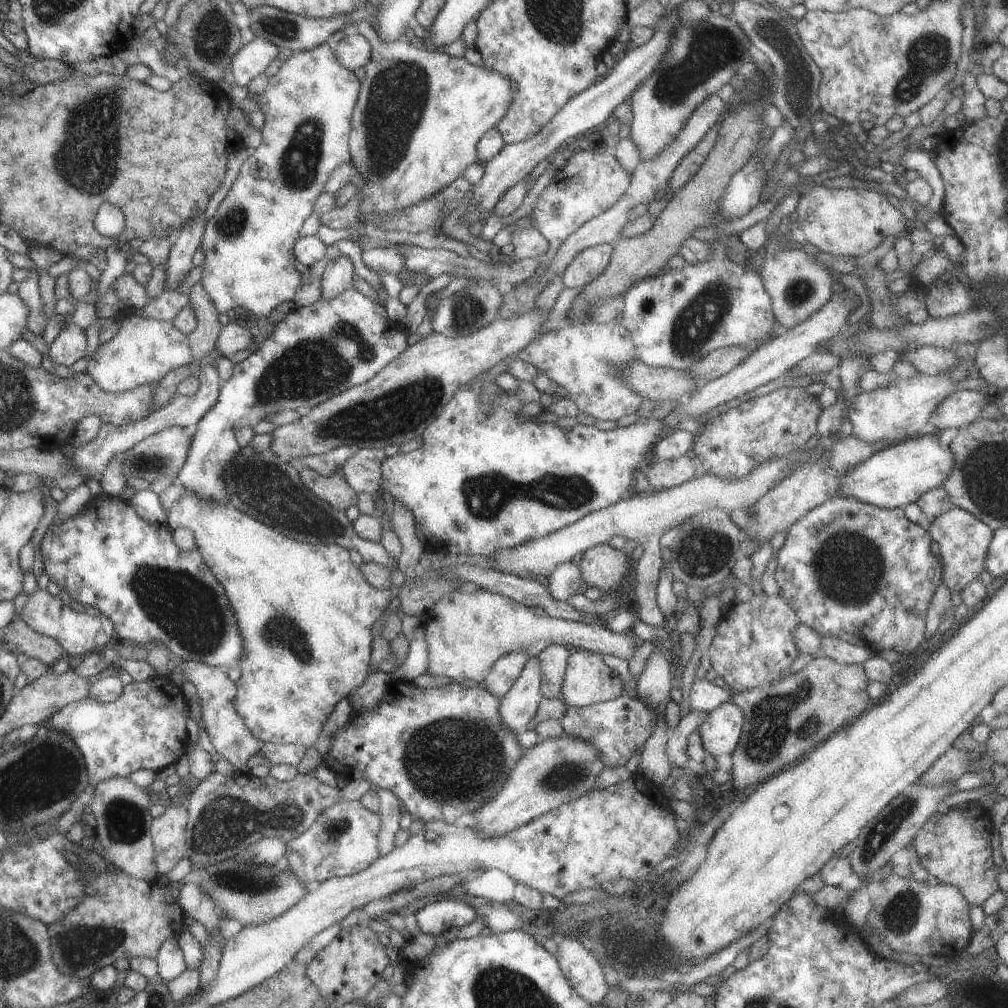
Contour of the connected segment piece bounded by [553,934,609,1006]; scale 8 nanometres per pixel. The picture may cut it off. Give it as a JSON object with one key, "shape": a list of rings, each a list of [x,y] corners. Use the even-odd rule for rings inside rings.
{"shape":[[[555,934],[553,940],[557,942],[553,956],[567,982],[573,986],[579,998],[591,1006],[599,1006],[599,1002],[603,1002],[609,992],[609,986],[603,982],[601,964],[597,964],[593,954],[581,942],[559,934]]]}

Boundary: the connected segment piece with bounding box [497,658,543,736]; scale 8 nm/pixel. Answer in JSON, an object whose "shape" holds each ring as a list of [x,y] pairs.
{"shape":[[[531,658],[513,682],[511,690],[499,700],[497,714],[501,724],[515,736],[525,732],[533,716],[537,714],[541,700],[541,668],[537,658]]]}

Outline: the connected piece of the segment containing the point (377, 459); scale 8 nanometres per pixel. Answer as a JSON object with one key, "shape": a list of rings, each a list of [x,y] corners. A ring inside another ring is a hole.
{"shape":[[[359,450],[343,462],[341,470],[351,490],[375,494],[381,488],[381,464],[387,460],[383,450]]]}

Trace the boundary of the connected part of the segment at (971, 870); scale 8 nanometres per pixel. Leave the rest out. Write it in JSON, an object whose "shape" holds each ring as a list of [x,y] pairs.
{"shape":[[[977,802],[959,804],[949,808],[947,814],[933,814],[923,828],[913,838],[913,846],[917,856],[929,872],[929,880],[945,886],[955,886],[971,908],[981,906],[989,896],[993,896],[997,886],[997,866],[991,864],[991,830],[995,828],[993,812],[983,810]]]}

